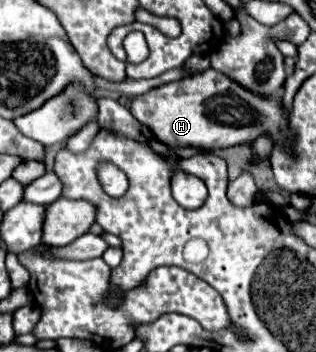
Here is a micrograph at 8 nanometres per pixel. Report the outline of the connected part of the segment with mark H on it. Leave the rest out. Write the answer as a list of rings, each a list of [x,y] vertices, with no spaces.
[[[214,69],[188,75],[134,97],[130,113],[146,125],[160,143],[172,149],[192,147],[198,151],[216,151],[238,143],[250,143],[260,133],[272,133],[274,141],[280,141],[280,137],[288,139],[290,135],[288,119],[276,99],[264,99],[240,89],[238,83]]]

